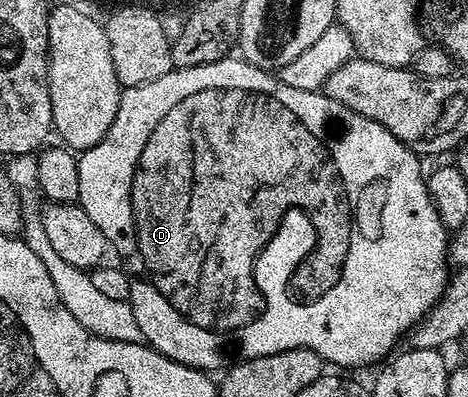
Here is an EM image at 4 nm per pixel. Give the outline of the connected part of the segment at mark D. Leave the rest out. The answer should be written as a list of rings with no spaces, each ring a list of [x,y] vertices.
[[[230,56],[219,59],[215,64],[174,68],[167,71],[163,76],[159,76],[159,80],[151,80],[147,84],[122,89],[121,107],[107,132],[107,136],[103,136],[103,140],[99,140],[99,144],[95,144],[89,150],[84,151],[77,163],[79,168],[79,204],[87,212],[87,216],[91,216],[91,220],[95,220],[95,224],[99,224],[99,232],[103,232],[103,236],[109,241],[110,247],[114,251],[118,250],[125,257],[123,266],[131,279],[131,292],[128,301],[133,306],[135,321],[139,324],[139,332],[143,332],[145,342],[153,349],[158,350],[160,354],[165,354],[171,360],[181,362],[185,366],[214,372],[213,370],[217,369],[220,371],[230,360],[258,358],[259,356],[278,354],[284,350],[294,350],[306,346],[308,350],[318,354],[322,363],[325,364],[334,362],[337,366],[369,366],[372,362],[378,361],[377,363],[380,363],[382,360],[388,359],[394,353],[395,347],[393,345],[401,337],[402,341],[441,301],[451,277],[451,255],[449,253],[451,234],[443,224],[435,204],[429,199],[427,178],[423,170],[421,174],[421,162],[422,159],[395,136],[391,136],[391,132],[387,132],[387,128],[383,128],[383,124],[372,122],[367,116],[359,116],[355,112],[351,112],[343,104],[326,98],[324,93],[291,88],[287,84],[283,84],[280,77],[274,76],[270,71],[260,70],[258,66],[251,65],[250,62],[246,62],[240,56]]]

